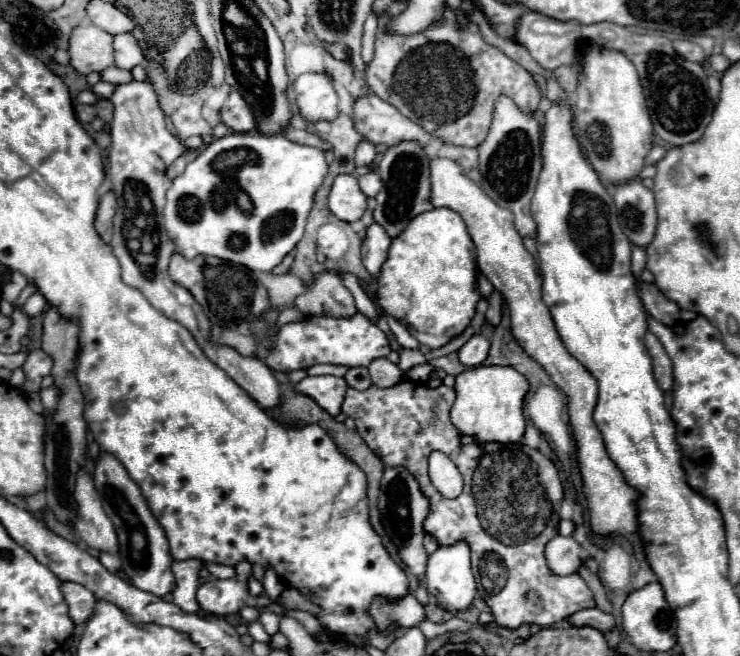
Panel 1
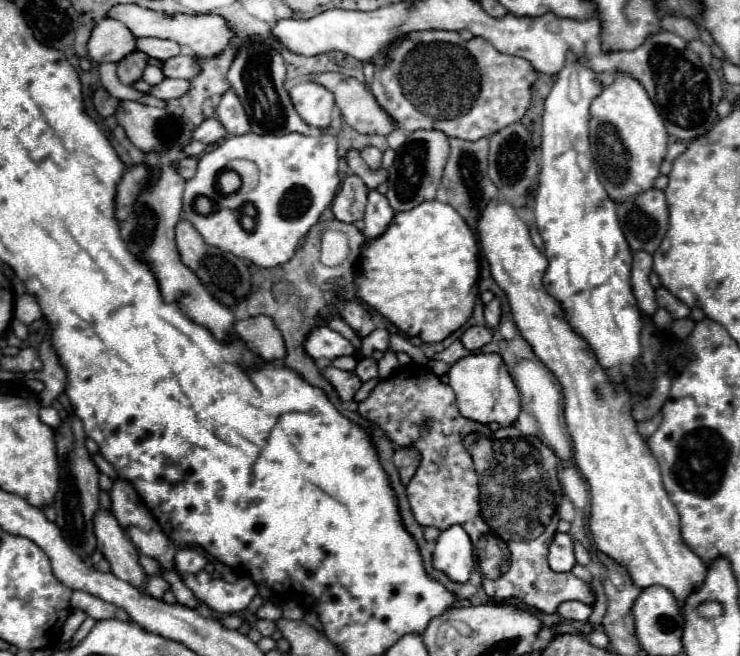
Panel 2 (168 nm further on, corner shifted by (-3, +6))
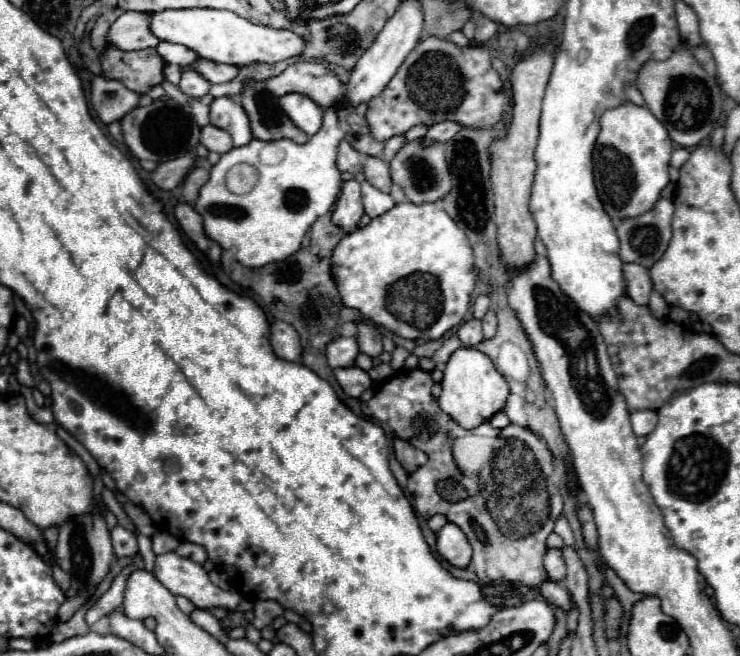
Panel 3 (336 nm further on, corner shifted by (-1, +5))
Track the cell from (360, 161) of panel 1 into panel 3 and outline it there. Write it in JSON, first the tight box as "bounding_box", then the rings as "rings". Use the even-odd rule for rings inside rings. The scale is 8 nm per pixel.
{"bounding_box":[363,156,391,194],"rings":[[[367,156],[365,158],[365,166],[363,166],[363,174],[375,188],[379,188],[381,192],[389,194],[391,176],[389,176],[389,166],[387,166],[385,160],[375,158],[375,156]]]}

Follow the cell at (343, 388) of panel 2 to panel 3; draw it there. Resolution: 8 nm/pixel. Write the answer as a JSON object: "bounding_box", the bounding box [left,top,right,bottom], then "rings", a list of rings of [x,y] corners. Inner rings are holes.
{"bounding_box":[335,366,371,398],"rings":[[[357,366],[335,370],[335,378],[341,384],[341,388],[353,398],[359,398],[371,386],[369,374],[365,370],[361,370],[361,368],[357,368]]]}

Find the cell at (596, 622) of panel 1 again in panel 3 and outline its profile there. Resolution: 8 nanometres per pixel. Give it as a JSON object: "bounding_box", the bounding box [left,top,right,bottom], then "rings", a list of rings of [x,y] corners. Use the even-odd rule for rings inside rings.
{"bounding_box":[539,582,571,610],"rings":[[[543,582],[539,586],[539,594],[553,606],[559,606],[559,608],[565,608],[565,610],[571,610],[571,602],[569,602],[569,594],[567,590],[563,588],[563,584],[557,584],[557,582]]]}

